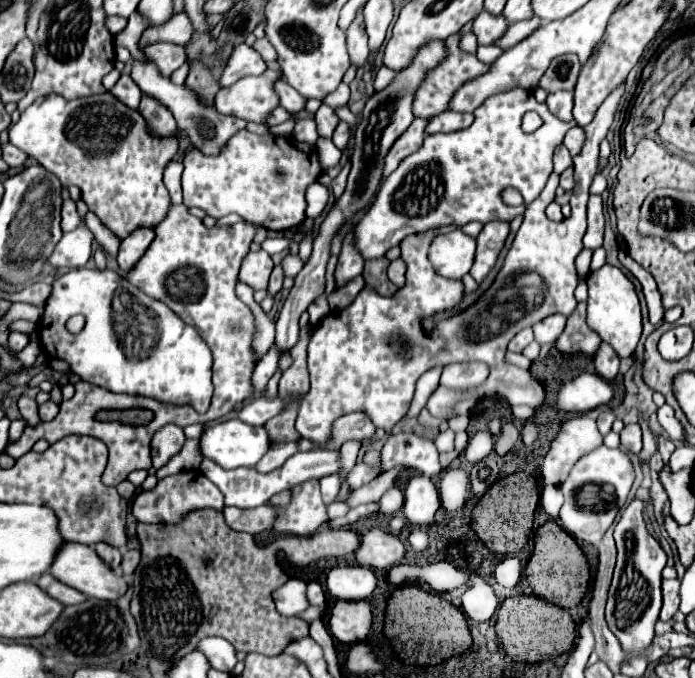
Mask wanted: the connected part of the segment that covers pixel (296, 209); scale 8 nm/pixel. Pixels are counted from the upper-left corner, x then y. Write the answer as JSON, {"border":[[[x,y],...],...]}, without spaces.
{"border":[[[248,129],[238,131],[226,143],[226,147],[218,155],[204,155],[198,147],[192,147],[184,155],[184,173],[182,173],[182,189],[184,189],[184,205],[200,207],[206,215],[220,219],[228,213],[240,215],[244,221],[252,225],[260,225],[268,231],[288,231],[298,227],[306,219],[306,189],[320,177],[320,155],[316,145],[298,141],[294,135],[254,135]]]}

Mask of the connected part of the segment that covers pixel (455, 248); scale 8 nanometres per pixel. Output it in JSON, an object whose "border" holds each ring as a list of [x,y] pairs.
{"border":[[[460,229],[440,235],[430,247],[430,261],[434,269],[450,279],[462,279],[474,263],[476,237],[462,233]]]}

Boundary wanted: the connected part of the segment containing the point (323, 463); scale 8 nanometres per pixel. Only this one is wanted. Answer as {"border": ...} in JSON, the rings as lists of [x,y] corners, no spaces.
{"border":[[[308,451],[308,453],[296,453],[292,455],[282,467],[270,471],[270,473],[258,473],[256,469],[248,469],[248,467],[240,467],[240,469],[222,469],[218,463],[212,463],[212,459],[204,459],[200,465],[200,471],[212,481],[216,483],[216,487],[222,491],[224,495],[224,503],[226,505],[234,505],[240,509],[252,509],[258,505],[268,503],[268,499],[284,489],[292,489],[304,481],[310,479],[320,479],[326,475],[332,475],[338,471],[338,453],[336,451]]]}

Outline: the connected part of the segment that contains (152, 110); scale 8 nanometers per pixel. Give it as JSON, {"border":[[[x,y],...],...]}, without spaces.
{"border":[[[142,95],[138,111],[140,111],[140,115],[144,115],[152,135],[156,135],[156,137],[174,137],[178,133],[172,111],[166,111],[166,107],[162,103],[156,103],[150,95]]]}

